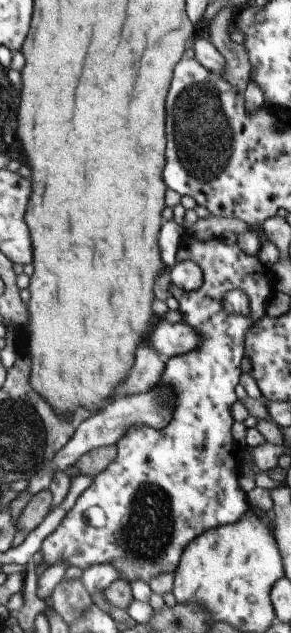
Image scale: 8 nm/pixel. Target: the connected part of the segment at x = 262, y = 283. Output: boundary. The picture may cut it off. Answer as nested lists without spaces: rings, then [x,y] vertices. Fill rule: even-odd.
[[[185,231],[180,241],[180,246],[176,251],[177,259],[193,261],[193,263],[195,263],[195,265],[197,265],[197,267],[199,267],[202,271],[202,284],[199,289],[186,292],[179,289],[176,285],[169,283],[169,293],[170,296],[178,303],[176,310],[179,312],[179,315],[181,315],[181,322],[189,326],[190,329],[198,335],[200,342],[197,344],[197,347],[194,347],[192,350],[189,350],[181,355],[170,357],[168,360],[164,361],[163,371],[161,372],[159,381],[154,386],[170,388],[174,399],[171,419],[169,420],[169,423],[166,423],[166,426],[160,430],[144,425],[129,426],[124,431],[124,434],[117,439],[114,443],[114,449],[116,450],[114,460],[108,463],[107,467],[94,477],[91,485],[79,494],[79,497],[77,497],[75,503],[63,516],[63,519],[59,522],[59,525],[55,528],[55,530],[42,540],[40,544],[41,555],[43,561],[48,565],[48,567],[55,562],[58,562],[59,559],[63,560],[64,564],[67,564],[68,567],[74,565],[83,570],[88,565],[90,566],[91,564],[107,562],[111,563],[111,565],[113,565],[113,567],[115,567],[115,569],[119,572],[119,578],[127,580],[128,583],[133,581],[133,579],[142,579],[148,583],[148,579],[153,577],[153,575],[165,572],[173,573],[174,569],[177,567],[179,556],[184,550],[184,547],[191,542],[193,538],[196,538],[202,531],[205,531],[207,528],[217,527],[221,524],[225,525],[236,522],[237,519],[239,519],[250,507],[246,494],[242,492],[240,487],[237,485],[237,477],[239,476],[237,476],[236,473],[239,472],[239,465],[237,465],[239,454],[236,449],[236,441],[231,435],[231,426],[234,421],[229,413],[229,406],[233,405],[233,402],[237,401],[233,388],[237,385],[239,375],[241,374],[241,371],[239,370],[239,363],[241,363],[241,359],[243,359],[244,356],[243,338],[245,330],[254,321],[258,321],[258,319],[264,315],[265,307],[267,305],[266,303],[274,291],[271,267],[261,264],[257,255],[252,256],[247,252],[241,251],[241,248],[235,242],[231,245],[226,245],[219,237],[199,241],[195,236],[191,235],[191,233],[187,233],[187,231]],[[229,289],[239,289],[239,291],[245,293],[249,308],[248,315],[228,313],[223,310],[223,307],[221,306],[221,299],[223,299],[223,295],[225,295]]]

